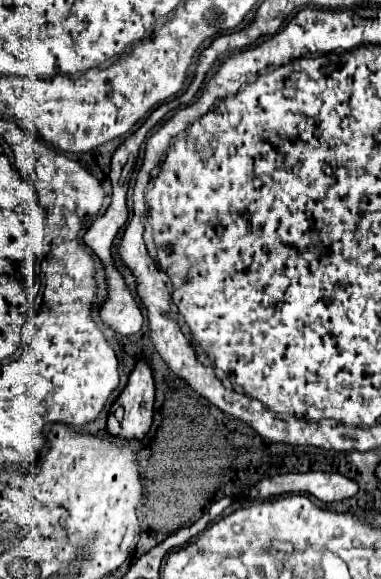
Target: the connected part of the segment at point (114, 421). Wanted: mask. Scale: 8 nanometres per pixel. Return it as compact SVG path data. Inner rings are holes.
M142 360L132 370L128 386L120 398L112 404L106 426L108 434L126 440L142 440L152 426L152 406L154 378L150 364Z

